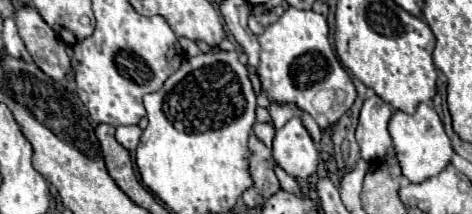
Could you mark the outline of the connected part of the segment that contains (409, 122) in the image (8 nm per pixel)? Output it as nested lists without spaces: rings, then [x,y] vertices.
[[[420,103],[414,115],[394,111],[388,129],[390,129],[392,141],[396,147],[396,155],[398,155],[400,167],[402,167],[402,175],[410,183],[422,183],[424,179],[438,175],[442,169],[446,169],[450,165],[450,159],[454,155],[452,143],[450,143],[448,135],[444,133],[444,127],[442,127],[438,113],[428,103]]]

